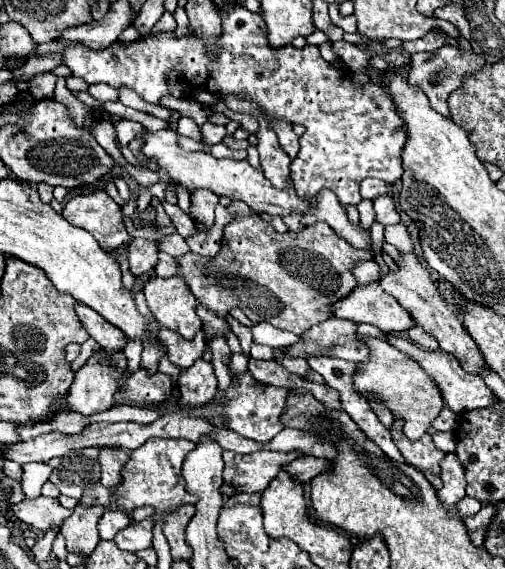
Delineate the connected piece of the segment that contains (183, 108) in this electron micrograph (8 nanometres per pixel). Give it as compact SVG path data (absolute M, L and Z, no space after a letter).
M171 95L162 97L159 105L179 112L181 116L191 117L200 128L207 121L207 116L210 113L210 108L207 105L188 101L188 99L176 99Z

